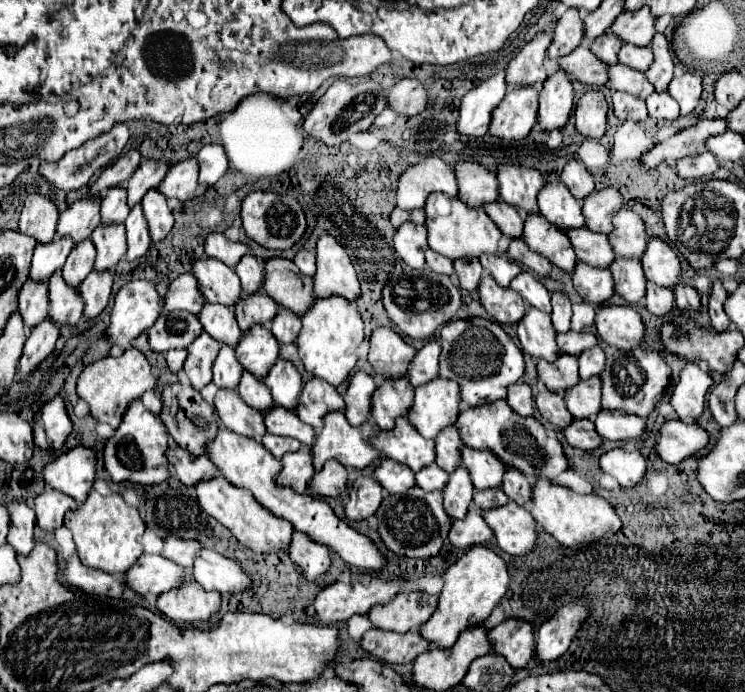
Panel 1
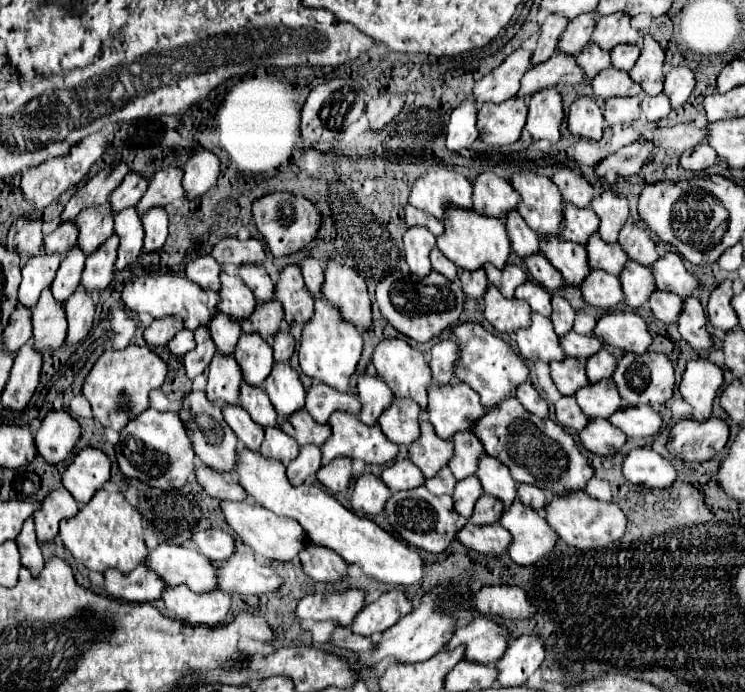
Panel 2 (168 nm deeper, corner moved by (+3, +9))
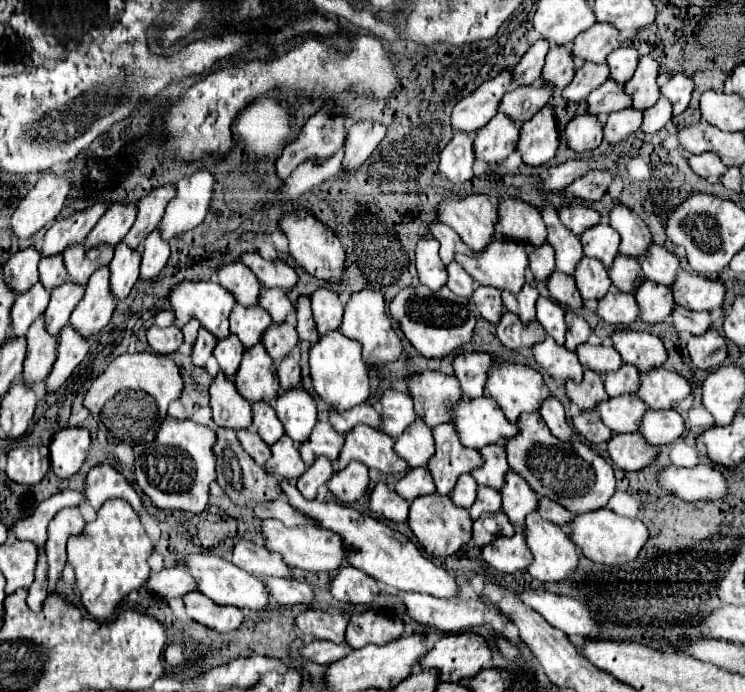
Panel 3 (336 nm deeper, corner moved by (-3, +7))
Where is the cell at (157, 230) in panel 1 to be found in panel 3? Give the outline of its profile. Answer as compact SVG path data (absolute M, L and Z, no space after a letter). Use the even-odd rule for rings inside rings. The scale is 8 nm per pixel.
M152 231L144 241L142 263L140 263L140 279L142 281L154 279L166 267L168 257L170 257L168 243L158 235L158 231Z

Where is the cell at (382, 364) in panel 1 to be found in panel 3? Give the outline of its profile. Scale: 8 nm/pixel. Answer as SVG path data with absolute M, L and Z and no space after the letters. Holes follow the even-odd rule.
M424 371L422 375L410 377L410 395L414 399L416 413L422 417L422 421L428 427L436 427L440 423L452 421L452 407L462 397L462 389L460 389L460 383L454 375L438 375L434 371Z

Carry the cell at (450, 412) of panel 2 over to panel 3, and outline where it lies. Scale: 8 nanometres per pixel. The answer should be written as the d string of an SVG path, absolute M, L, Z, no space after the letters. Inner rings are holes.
M484 395L482 399L462 397L454 407L452 423L458 429L460 441L476 451L518 435L518 427L510 423L506 415L502 415L498 403L488 395Z

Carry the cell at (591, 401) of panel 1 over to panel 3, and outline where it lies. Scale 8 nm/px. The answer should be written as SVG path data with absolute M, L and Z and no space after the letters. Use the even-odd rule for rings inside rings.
M620 395L598 403L596 411L614 433L636 433L648 407L634 395Z

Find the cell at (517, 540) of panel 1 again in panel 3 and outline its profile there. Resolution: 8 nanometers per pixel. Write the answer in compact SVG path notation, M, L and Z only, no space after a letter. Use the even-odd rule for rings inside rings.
M532 513L526 517L526 543L534 555L534 561L528 567L528 573L538 581L566 581L578 567L580 553L576 545L570 541L570 537L564 533L562 527L556 527L554 523L542 519L538 513Z

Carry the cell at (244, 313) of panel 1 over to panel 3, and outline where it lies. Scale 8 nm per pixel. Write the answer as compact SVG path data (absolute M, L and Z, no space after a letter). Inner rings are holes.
M290 323L272 325L262 337L262 345L264 345L266 353L274 359L274 363L288 357L294 351L294 347L298 345L298 341L300 341L298 333Z

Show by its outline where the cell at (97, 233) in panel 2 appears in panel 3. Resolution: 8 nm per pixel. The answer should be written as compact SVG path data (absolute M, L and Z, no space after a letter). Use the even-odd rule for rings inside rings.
M76 245L76 247L68 247L62 253L62 259L66 263L66 271L68 271L68 281L70 283L78 283L78 285L86 285L90 275L98 269L98 267L106 267L110 265L114 249L112 247L98 247L92 251L86 251L84 245Z

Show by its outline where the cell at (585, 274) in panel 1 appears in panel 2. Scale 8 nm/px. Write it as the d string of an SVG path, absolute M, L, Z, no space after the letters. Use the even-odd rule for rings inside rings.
M592 269L584 279L584 285L580 285L580 289L584 301L600 309L612 309L622 301L622 289L618 277L612 277L602 269Z

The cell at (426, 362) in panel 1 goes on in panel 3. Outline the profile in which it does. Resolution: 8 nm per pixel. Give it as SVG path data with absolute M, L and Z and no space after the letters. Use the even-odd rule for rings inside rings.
M458 353L454 357L454 373L460 381L464 397L476 399L484 395L488 373L494 365L494 357L488 353Z

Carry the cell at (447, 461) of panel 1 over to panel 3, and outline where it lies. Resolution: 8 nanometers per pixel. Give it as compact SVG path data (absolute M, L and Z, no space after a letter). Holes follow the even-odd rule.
M486 445L480 455L484 457L484 465L472 471L472 477L480 485L500 491L502 483L506 481L506 471L510 471L510 465L506 461L506 449L502 445Z

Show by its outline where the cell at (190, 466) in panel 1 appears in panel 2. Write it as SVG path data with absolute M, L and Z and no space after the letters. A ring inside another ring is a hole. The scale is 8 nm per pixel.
M198 465L194 475L196 475L198 485L210 497L216 497L216 499L232 499L232 501L240 501L240 499L246 499L248 497L244 493L244 489L238 485L234 473L220 473L220 471L208 469L206 465Z

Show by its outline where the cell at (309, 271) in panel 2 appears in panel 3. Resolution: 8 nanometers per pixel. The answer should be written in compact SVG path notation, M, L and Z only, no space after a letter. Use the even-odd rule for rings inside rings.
M318 289L312 295L312 311L314 311L314 321L318 325L320 335L334 331L334 329L340 329L344 307L334 291Z

